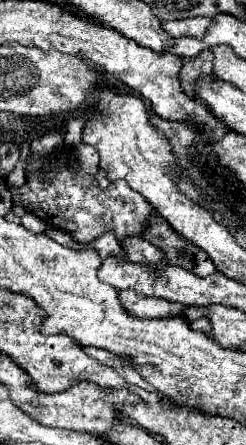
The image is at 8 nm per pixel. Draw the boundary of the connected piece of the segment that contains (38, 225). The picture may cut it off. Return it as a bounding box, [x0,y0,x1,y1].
[21,212,47,234]

